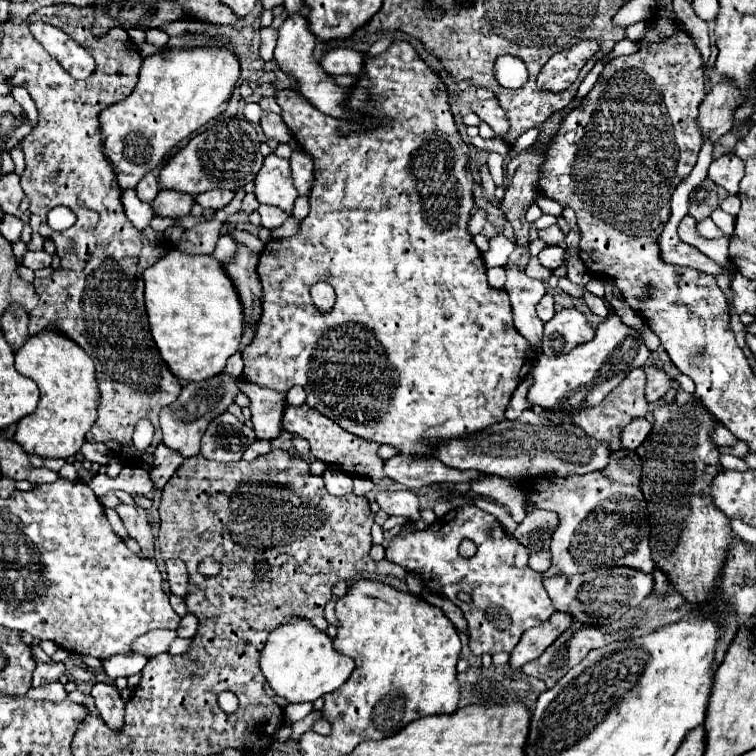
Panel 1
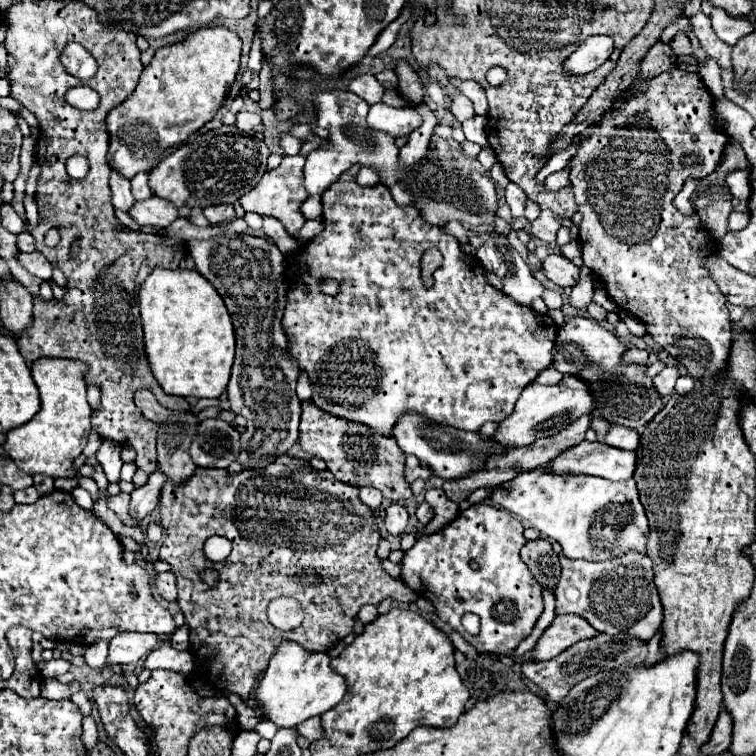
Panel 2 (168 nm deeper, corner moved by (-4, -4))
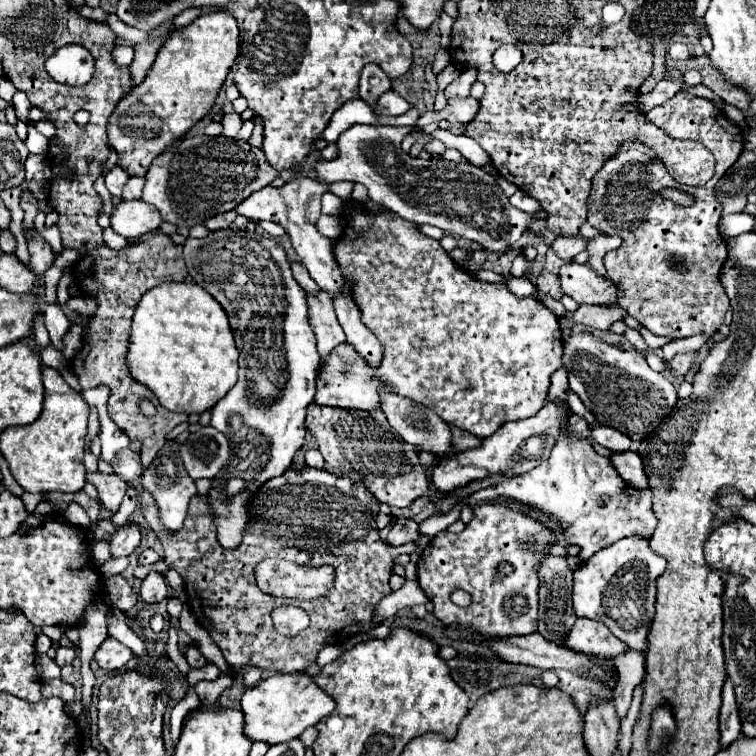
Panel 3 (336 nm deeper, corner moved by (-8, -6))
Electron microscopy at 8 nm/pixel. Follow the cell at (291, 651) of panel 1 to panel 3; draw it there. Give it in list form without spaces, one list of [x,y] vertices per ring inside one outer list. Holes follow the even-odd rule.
[[[306,671],[278,673],[248,689],[240,701],[244,713],[244,733],[252,741],[266,741],[276,745],[300,737],[304,729],[316,725],[336,707],[336,701],[326,691],[320,691],[312,679],[314,677],[310,677]]]

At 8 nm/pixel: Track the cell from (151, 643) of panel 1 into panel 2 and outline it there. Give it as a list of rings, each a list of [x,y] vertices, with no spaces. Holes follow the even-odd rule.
[[[118,633],[108,647],[108,665],[126,665],[126,663],[136,663],[144,655],[148,655],[158,643],[160,635],[152,633]]]

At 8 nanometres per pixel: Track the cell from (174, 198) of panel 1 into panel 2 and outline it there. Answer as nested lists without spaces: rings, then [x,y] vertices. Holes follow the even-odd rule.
[[[150,197],[144,201],[136,201],[128,215],[138,225],[154,225],[154,227],[168,227],[178,217],[178,209],[160,197]]]

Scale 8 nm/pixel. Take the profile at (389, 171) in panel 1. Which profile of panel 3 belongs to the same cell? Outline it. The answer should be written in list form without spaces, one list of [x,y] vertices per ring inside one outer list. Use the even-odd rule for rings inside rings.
[[[356,205],[352,209],[352,215],[342,217],[344,221],[344,231],[342,235],[336,239],[334,243],[334,257],[336,263],[344,275],[344,279],[350,283],[352,287],[352,299],[360,309],[362,315],[362,323],[380,339],[382,347],[384,347],[384,359],[380,361],[380,367],[368,367],[368,363],[364,363],[364,359],[360,359],[360,353],[350,345],[350,343],[340,343],[332,349],[330,357],[326,359],[326,363],[322,365],[320,377],[316,379],[316,397],[314,401],[318,405],[330,405],[330,407],[344,407],[344,409],[362,409],[362,411],[372,411],[380,407],[380,391],[392,391],[396,395],[408,397],[416,403],[426,405],[428,409],[436,411],[436,415],[440,415],[448,425],[464,429],[476,437],[488,437],[492,435],[502,423],[506,421],[516,421],[522,417],[532,417],[534,413],[538,413],[542,409],[542,405],[546,403],[546,395],[548,395],[548,383],[552,377],[552,371],[556,371],[556,367],[562,367],[562,329],[560,329],[560,321],[558,317],[546,309],[538,299],[534,297],[516,297],[512,295],[504,285],[496,283],[484,283],[476,277],[472,277],[472,273],[468,273],[466,269],[462,269],[450,255],[448,251],[444,251],[444,247],[426,237],[424,233],[420,233],[416,223],[408,223],[406,219],[400,219],[400,215],[396,215],[394,211],[380,211],[380,213],[372,213],[368,211],[364,205]]]

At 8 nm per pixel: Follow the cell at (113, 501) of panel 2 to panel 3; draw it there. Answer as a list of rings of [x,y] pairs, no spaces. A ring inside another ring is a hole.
[[[100,471],[92,473],[92,475],[86,475],[86,481],[96,485],[98,499],[106,505],[106,509],[116,513],[120,503],[122,503],[122,499],[124,499],[124,495],[126,495],[128,483],[122,481],[118,475],[104,475]]]

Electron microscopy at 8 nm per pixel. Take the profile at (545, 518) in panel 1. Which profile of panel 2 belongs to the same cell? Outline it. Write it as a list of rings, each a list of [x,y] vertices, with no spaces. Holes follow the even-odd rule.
[[[546,539],[526,543],[520,551],[520,559],[528,565],[528,569],[532,571],[534,579],[540,583],[542,589],[548,589],[552,593],[556,591],[562,567],[558,553],[554,553],[552,545]]]

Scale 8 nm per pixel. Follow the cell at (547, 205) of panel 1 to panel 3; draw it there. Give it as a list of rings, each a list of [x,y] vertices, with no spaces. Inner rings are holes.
[[[580,235],[574,237],[556,237],[552,243],[552,249],[556,251],[558,257],[572,261],[580,251],[586,249],[586,239],[582,239]]]

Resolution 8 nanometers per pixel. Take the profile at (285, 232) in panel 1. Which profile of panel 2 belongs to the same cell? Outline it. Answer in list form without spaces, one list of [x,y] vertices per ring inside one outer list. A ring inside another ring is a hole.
[[[310,219],[304,223],[304,227],[300,229],[300,237],[302,239],[314,239],[318,233],[322,233],[324,227],[322,227],[322,219]]]

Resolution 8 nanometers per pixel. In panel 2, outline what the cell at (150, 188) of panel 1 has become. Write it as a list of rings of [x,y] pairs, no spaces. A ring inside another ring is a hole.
[[[138,173],[136,177],[132,177],[132,195],[134,199],[142,201],[142,199],[148,199],[152,197],[152,191],[148,189],[148,173]]]

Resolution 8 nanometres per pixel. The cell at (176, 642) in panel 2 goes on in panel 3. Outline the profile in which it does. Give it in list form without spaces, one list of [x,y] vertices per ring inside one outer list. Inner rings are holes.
[[[190,645],[188,649],[186,649],[186,653],[184,653],[184,657],[186,657],[186,661],[190,663],[190,667],[194,667],[194,669],[198,669],[198,667],[202,667],[204,663],[206,663],[206,659],[204,659],[204,655],[194,647],[194,645]]]

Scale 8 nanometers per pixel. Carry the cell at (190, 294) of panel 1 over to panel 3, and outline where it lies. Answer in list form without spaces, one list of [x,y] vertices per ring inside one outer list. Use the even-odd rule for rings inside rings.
[[[172,281],[148,289],[134,313],[128,365],[130,375],[152,389],[160,405],[166,409],[176,413],[204,413],[206,409],[212,409],[238,381],[238,349],[234,345],[226,311],[198,283]]]

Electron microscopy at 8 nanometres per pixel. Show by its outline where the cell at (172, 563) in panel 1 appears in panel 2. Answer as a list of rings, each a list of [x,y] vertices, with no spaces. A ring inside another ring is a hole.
[[[158,573],[156,589],[166,601],[176,601],[176,577],[174,577],[174,573]]]

